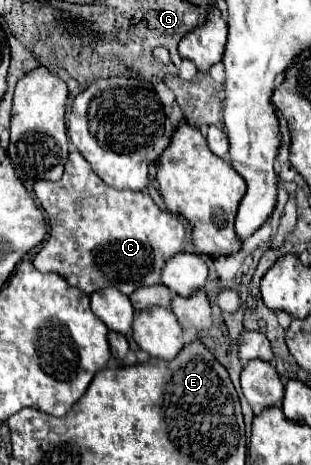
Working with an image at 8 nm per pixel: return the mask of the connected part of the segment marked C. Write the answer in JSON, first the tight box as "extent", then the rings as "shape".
{"extent":[34,151,186,295],"shape":[[[78,151],[70,153],[60,181],[36,181],[34,193],[50,217],[50,239],[36,255],[34,267],[42,273],[62,275],[68,285],[78,287],[88,295],[106,287],[116,287],[124,295],[132,295],[138,287],[158,285],[162,265],[184,251],[186,229],[178,217],[162,211],[148,193],[118,191],[114,187],[106,187],[106,183],[98,179],[88,161]]]}

